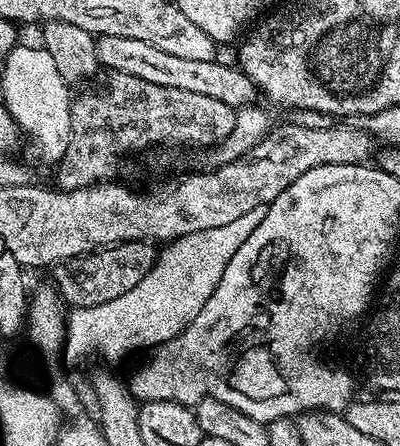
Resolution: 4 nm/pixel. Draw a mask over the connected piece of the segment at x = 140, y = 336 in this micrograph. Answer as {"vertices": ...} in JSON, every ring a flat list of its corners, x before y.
{"vertices":[[261,205,248,215,228,223,224,227,208,227,208,231,196,231,161,246,162,254,147,268,144,279,136,283,116,299,87,309,71,308,66,315,66,343,61,360,78,365,89,357,103,357,106,361,118,361,137,349,149,350,163,345,168,339,180,335,200,315,200,307,216,291,224,275,224,267,240,251,240,243,260,227,266,206]]}

